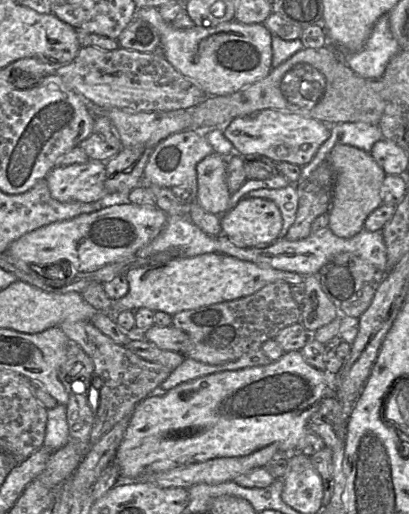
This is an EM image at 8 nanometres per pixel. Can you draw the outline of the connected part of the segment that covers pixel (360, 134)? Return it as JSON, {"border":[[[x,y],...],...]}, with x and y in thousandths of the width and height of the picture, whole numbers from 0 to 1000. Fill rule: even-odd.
{"border":[[[885,235],[829,237],[802,245],[807,265],[782,284],[760,313],[736,325],[731,350],[746,350],[780,319],[795,315],[802,300],[824,280],[856,282],[905,296],[912,282],[936,270],[924,243]]]}

